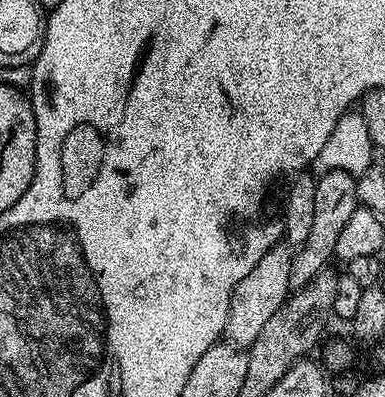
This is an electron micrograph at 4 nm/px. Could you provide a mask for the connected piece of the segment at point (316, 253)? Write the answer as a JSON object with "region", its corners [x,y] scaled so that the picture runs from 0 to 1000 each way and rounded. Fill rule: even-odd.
{"region":[[[873,426],[870,433],[821,443],[818,476],[818,552],[810,559],[808,587],[797,607],[769,625],[756,668],[753,725],[769,728],[797,718],[831,683],[857,670],[855,652],[870,645],[870,607],[881,607],[881,587],[891,567],[901,567],[912,537],[922,537],[932,509],[927,501],[927,451],[912,436]]]}

